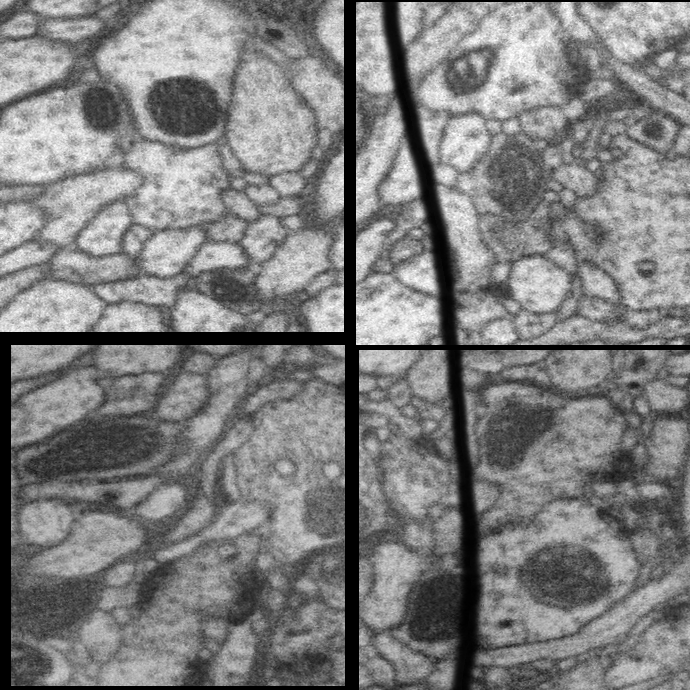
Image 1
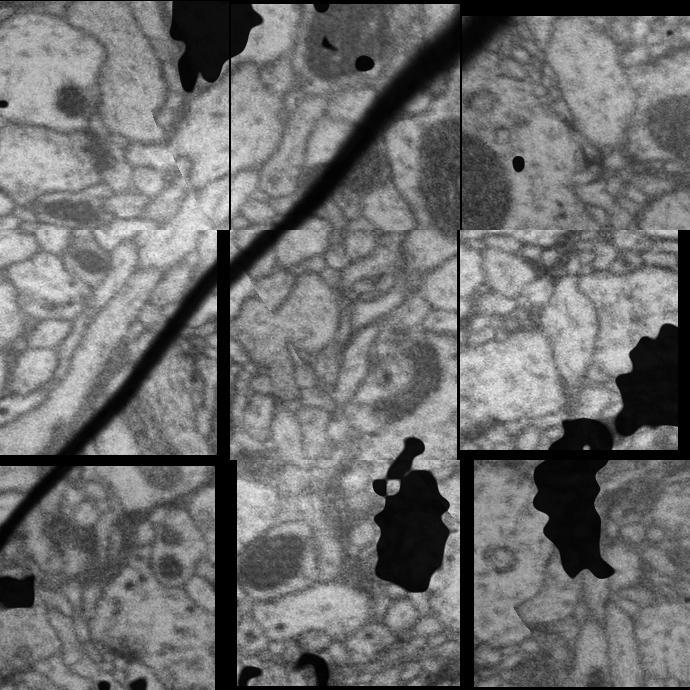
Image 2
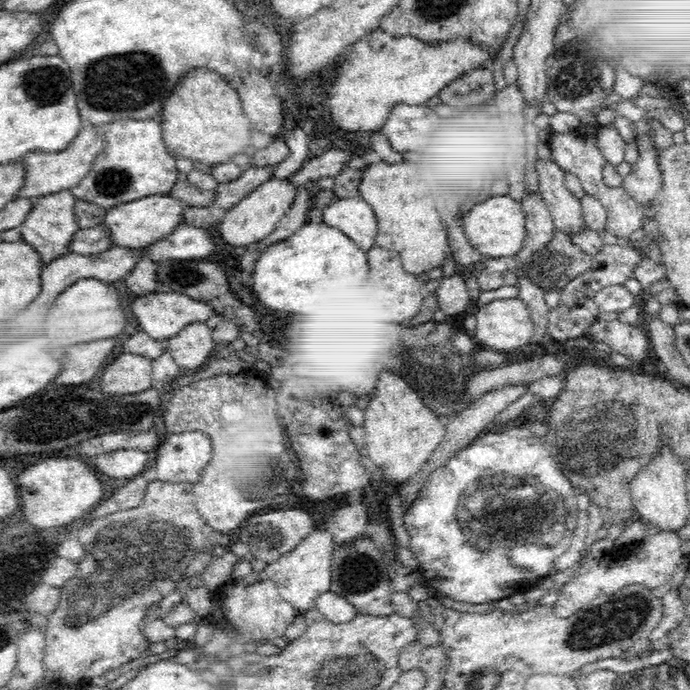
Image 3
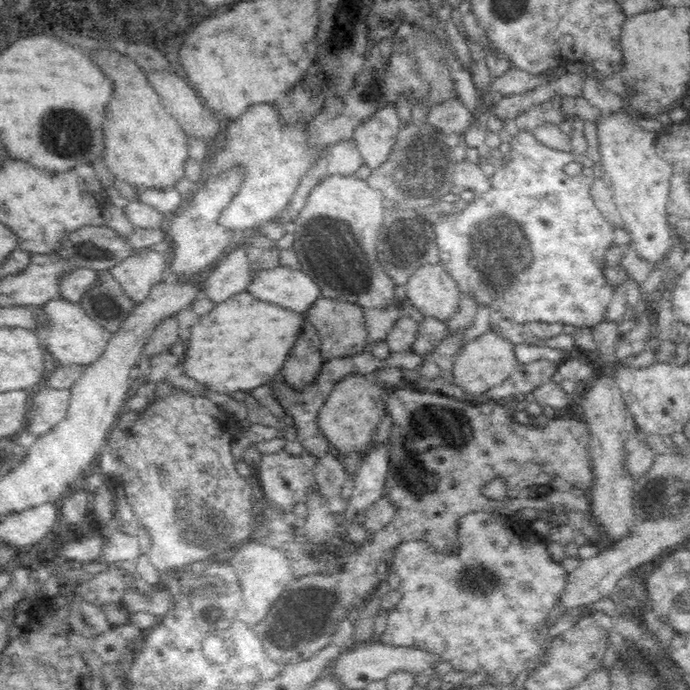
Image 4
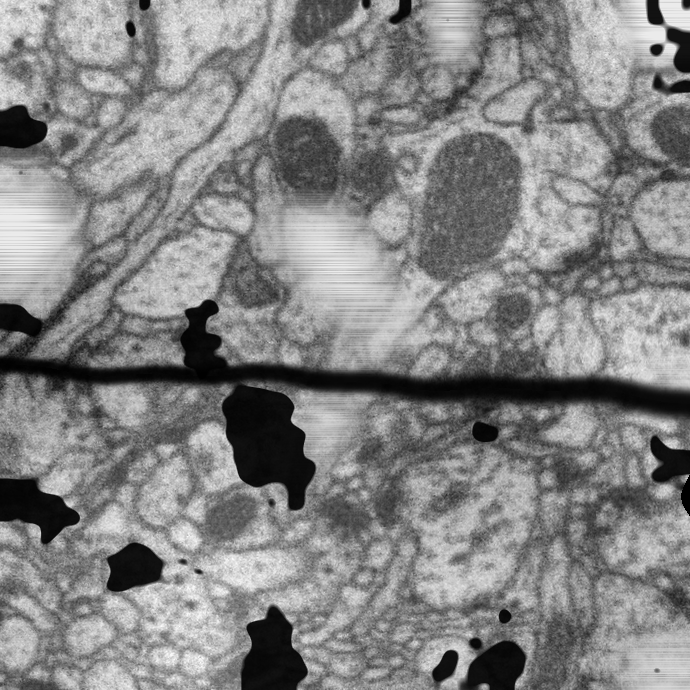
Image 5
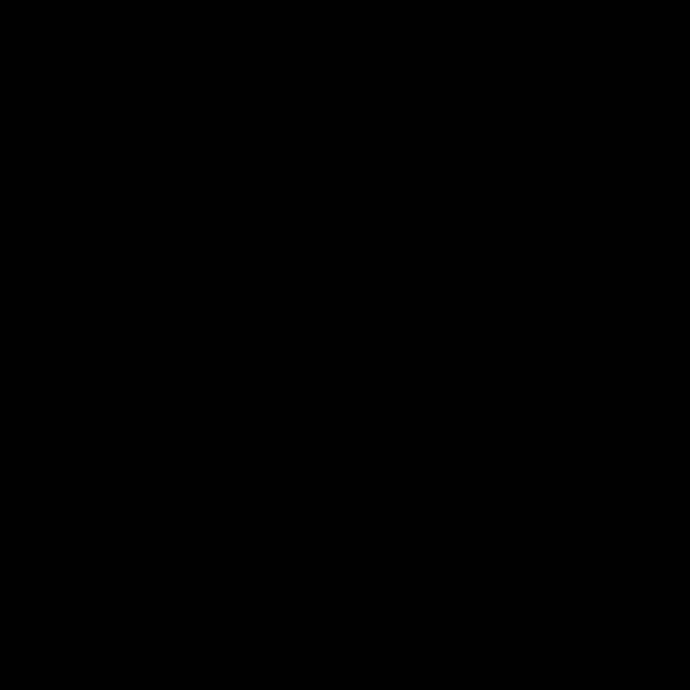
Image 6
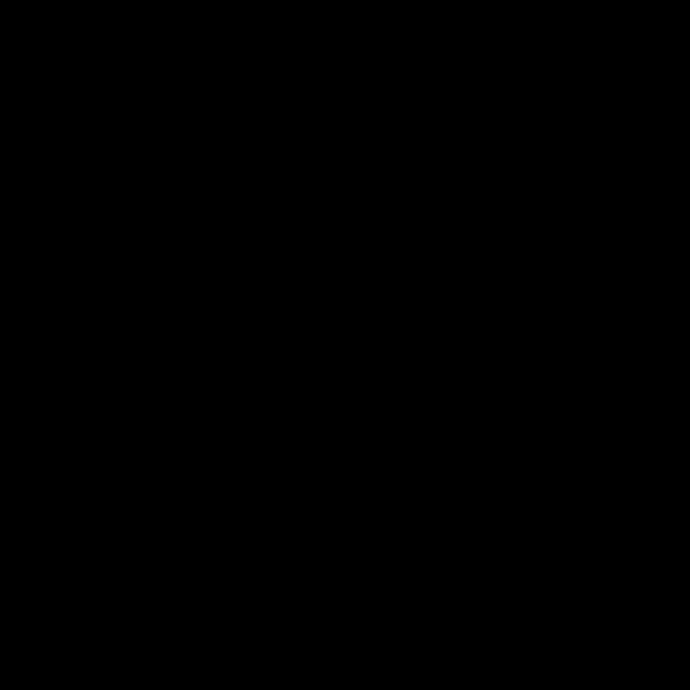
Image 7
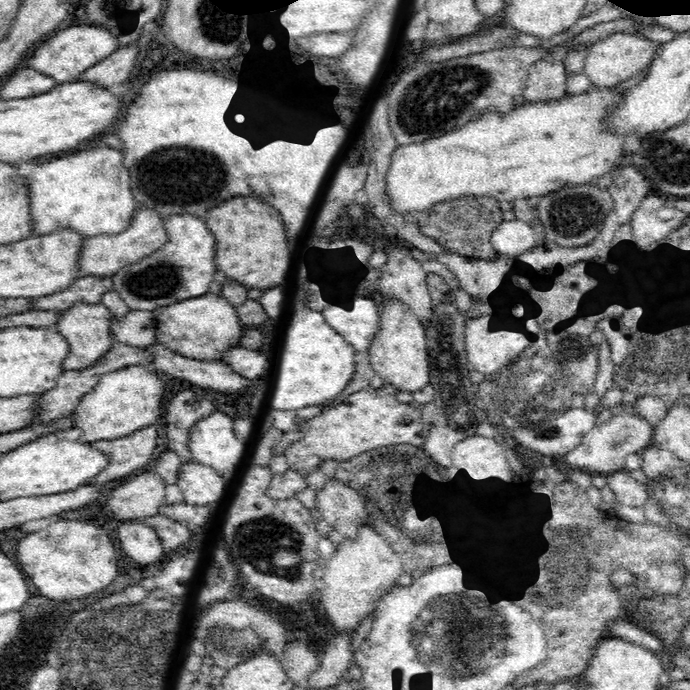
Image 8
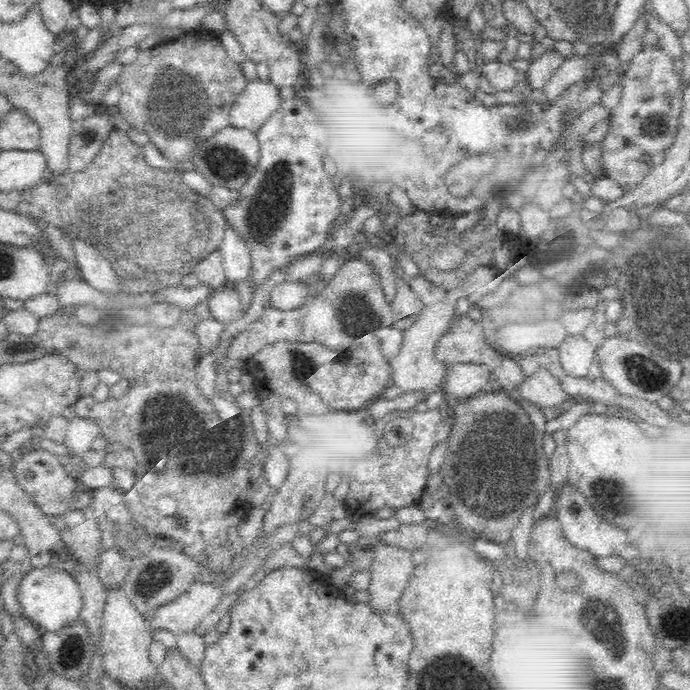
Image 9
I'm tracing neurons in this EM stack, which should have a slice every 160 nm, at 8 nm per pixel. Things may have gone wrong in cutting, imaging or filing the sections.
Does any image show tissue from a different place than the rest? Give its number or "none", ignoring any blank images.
9

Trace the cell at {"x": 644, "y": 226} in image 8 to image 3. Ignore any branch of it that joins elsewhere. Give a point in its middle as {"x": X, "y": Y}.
{"x": 644, "y": 184}

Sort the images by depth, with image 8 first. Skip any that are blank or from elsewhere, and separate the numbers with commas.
8, 3, 1, 4, 2, 5

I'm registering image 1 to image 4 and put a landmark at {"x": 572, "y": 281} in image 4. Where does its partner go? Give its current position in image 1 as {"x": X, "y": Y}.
{"x": 671, "y": 268}

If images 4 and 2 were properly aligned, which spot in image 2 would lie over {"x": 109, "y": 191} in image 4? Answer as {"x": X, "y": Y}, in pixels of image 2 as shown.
{"x": 124, "y": 164}

